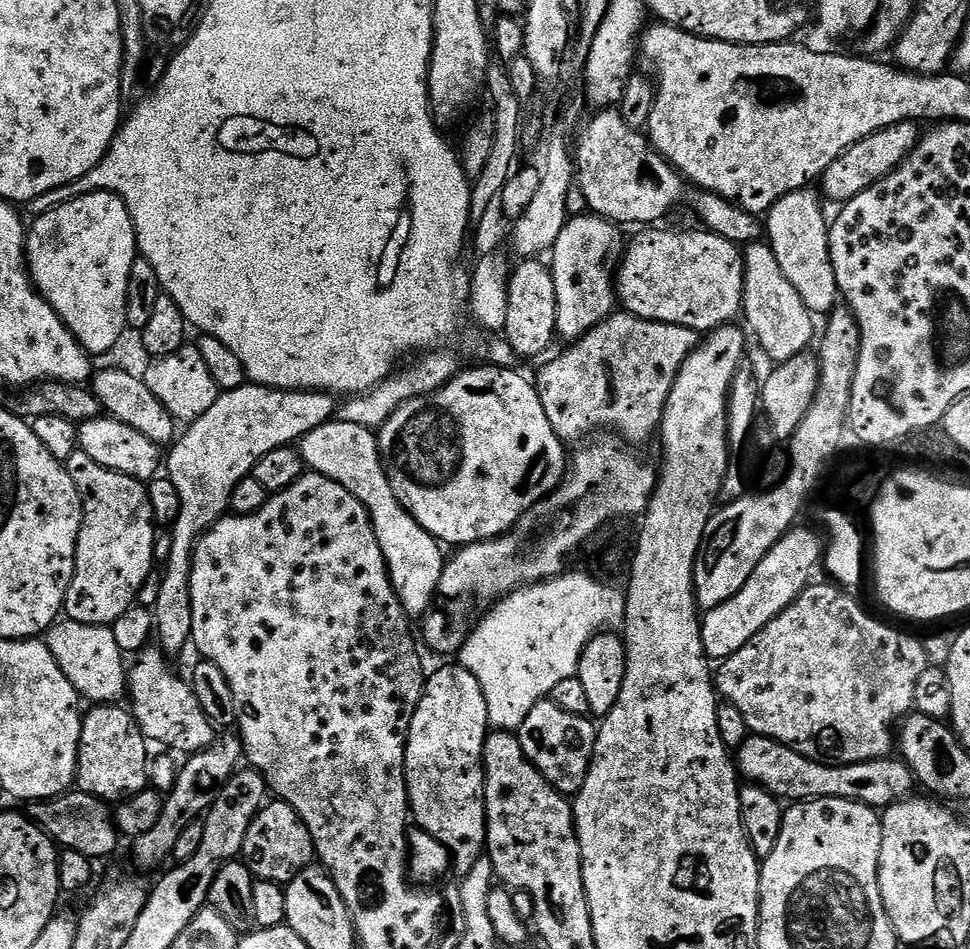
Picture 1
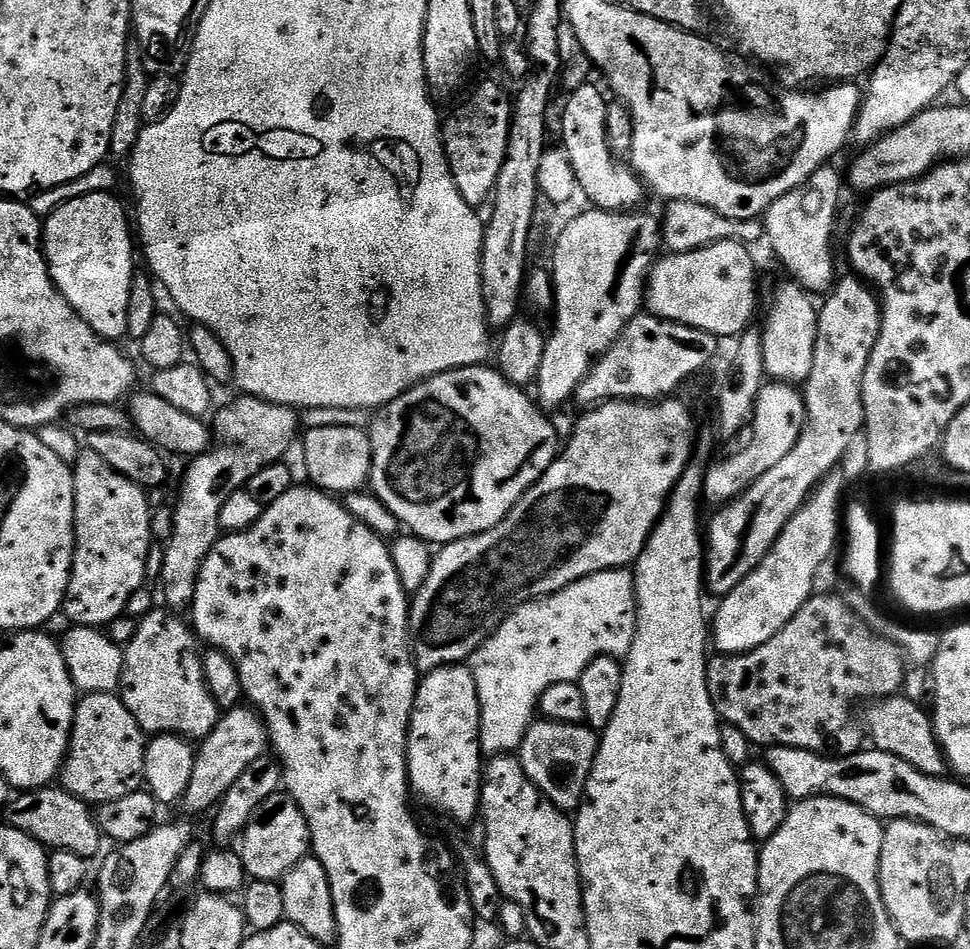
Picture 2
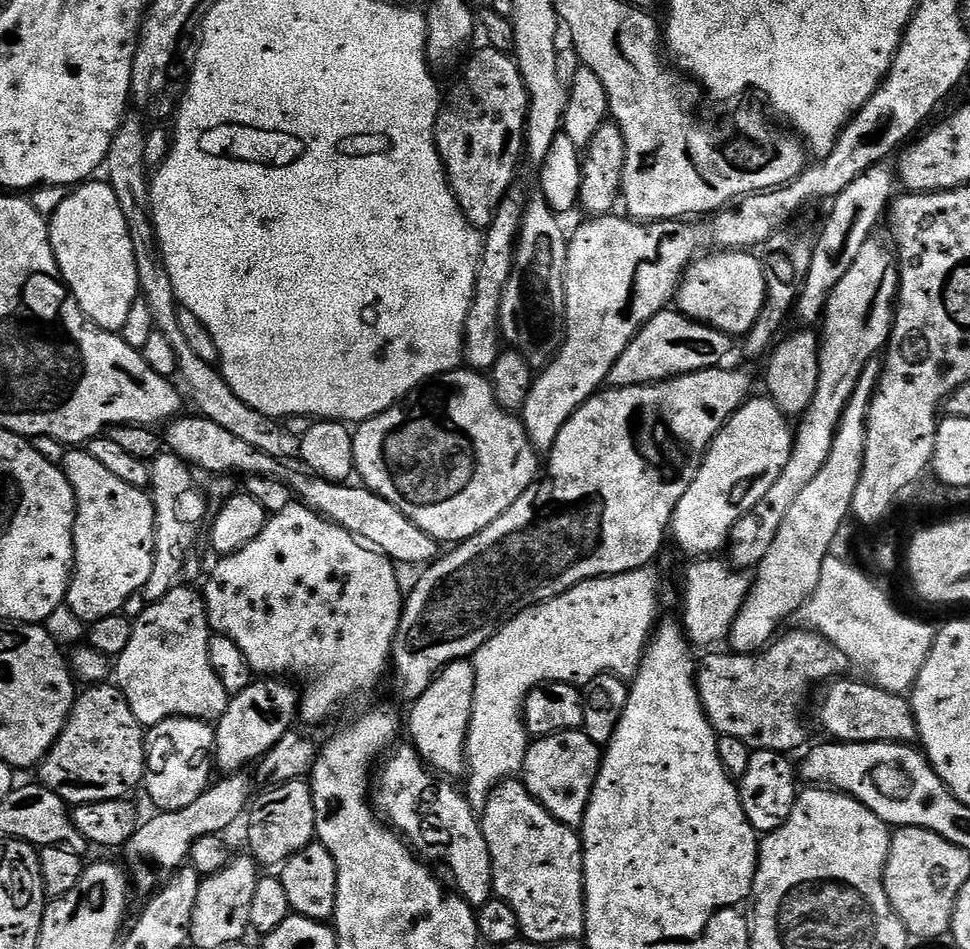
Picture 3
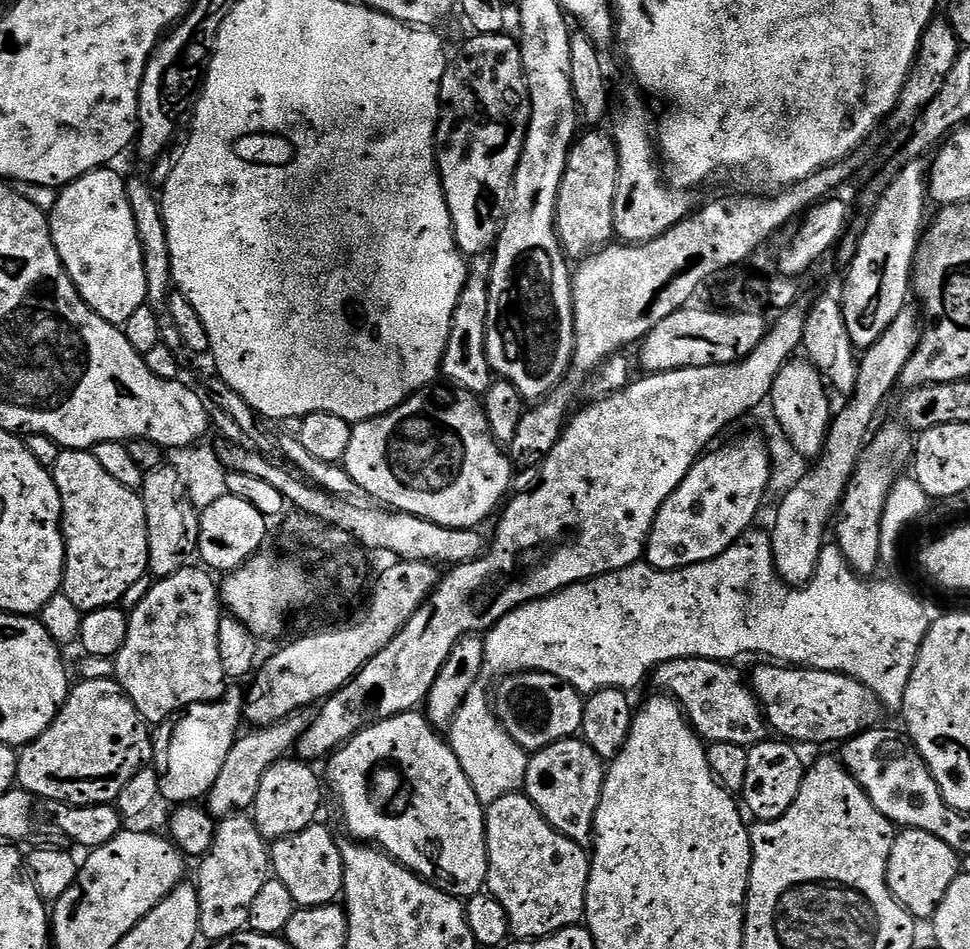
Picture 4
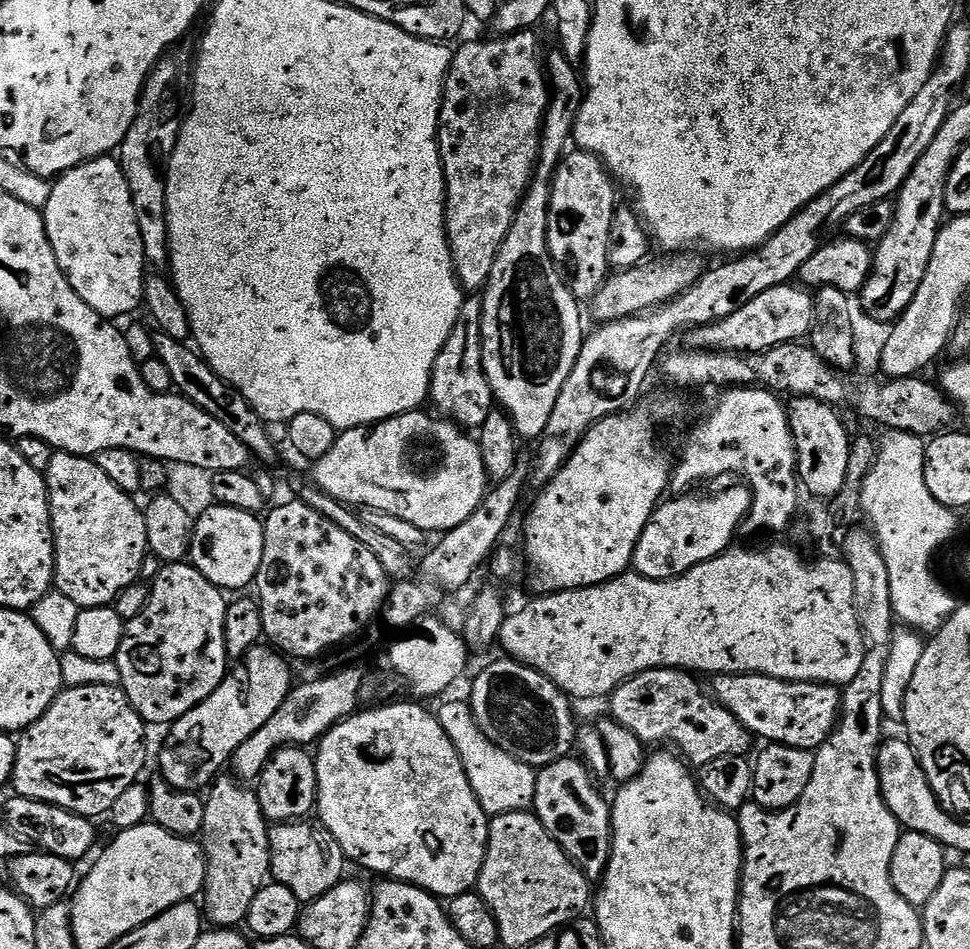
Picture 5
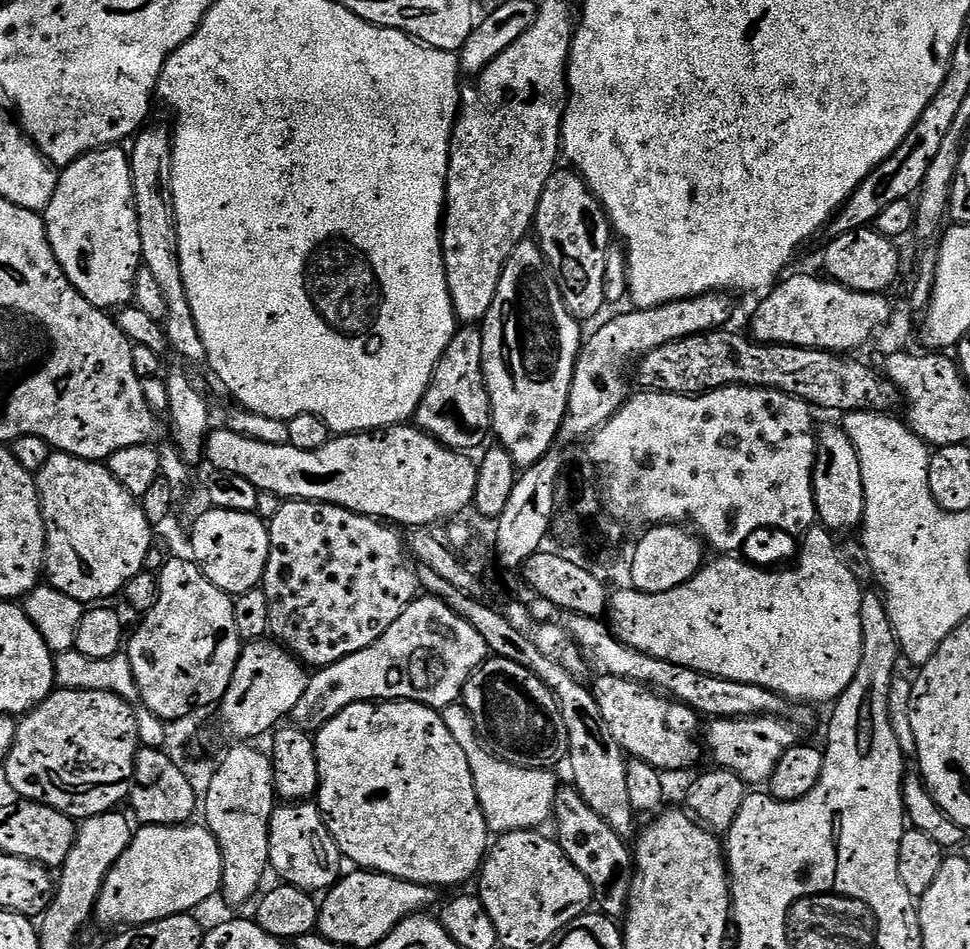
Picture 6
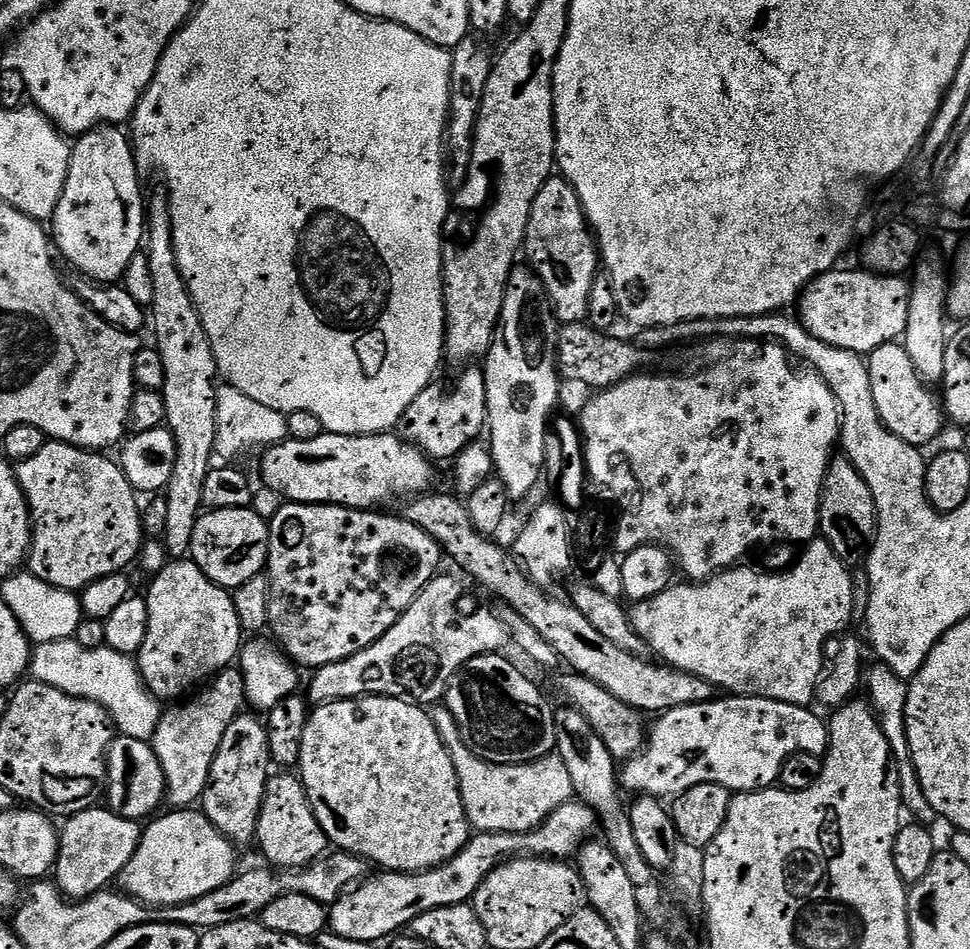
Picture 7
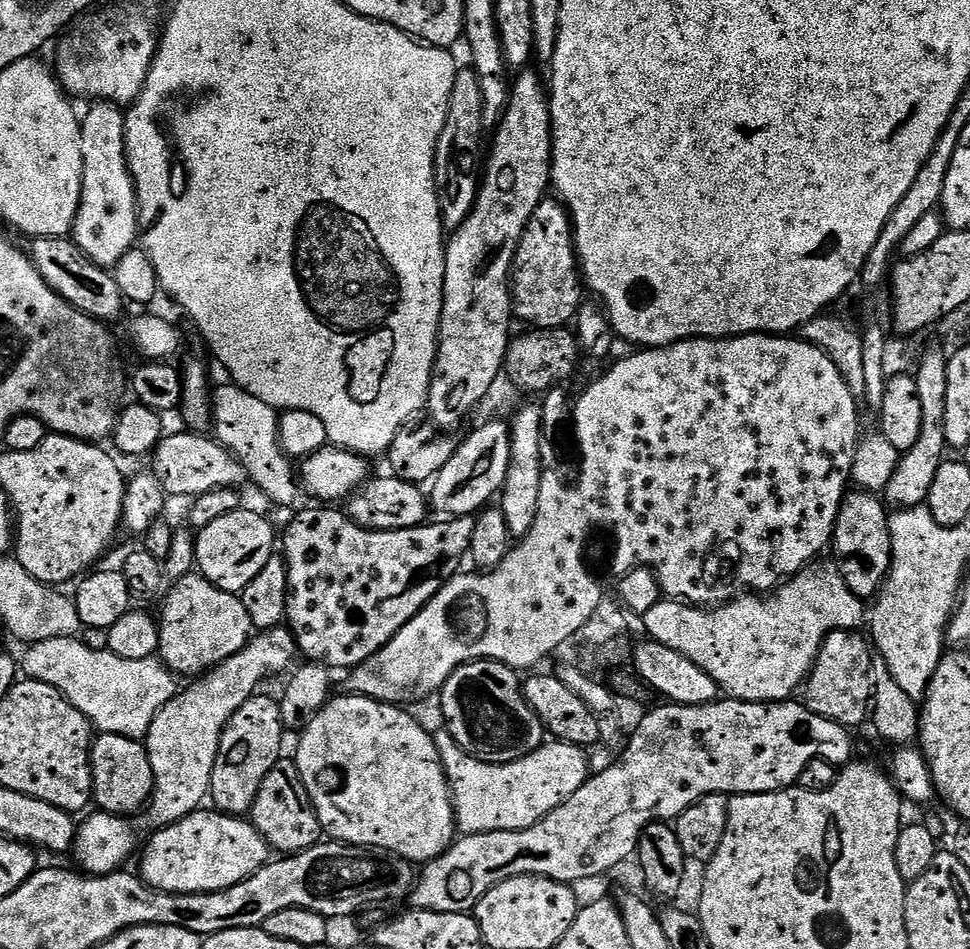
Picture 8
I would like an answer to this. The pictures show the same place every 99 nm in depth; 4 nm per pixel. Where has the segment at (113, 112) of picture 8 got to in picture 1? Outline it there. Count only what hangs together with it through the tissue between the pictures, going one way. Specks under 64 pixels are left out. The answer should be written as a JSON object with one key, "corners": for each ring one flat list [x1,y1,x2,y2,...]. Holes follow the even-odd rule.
{"corners":[[115,192,86,193,42,213,31,223,26,232,26,263,36,291,56,311,58,318,62,318,84,351,99,358,119,342,120,335,128,328,126,294,138,249,136,228,124,200]]}

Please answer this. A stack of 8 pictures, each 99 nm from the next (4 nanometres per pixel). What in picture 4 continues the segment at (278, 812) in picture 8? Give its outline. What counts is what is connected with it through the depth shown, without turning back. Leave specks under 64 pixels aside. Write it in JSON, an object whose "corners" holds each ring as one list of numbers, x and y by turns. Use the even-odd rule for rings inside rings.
{"corners":[[323,822,312,824,293,836,275,841,270,848,270,868,275,879,290,890,290,898,300,908,317,908,335,904,344,891,344,863,340,853,341,841]]}

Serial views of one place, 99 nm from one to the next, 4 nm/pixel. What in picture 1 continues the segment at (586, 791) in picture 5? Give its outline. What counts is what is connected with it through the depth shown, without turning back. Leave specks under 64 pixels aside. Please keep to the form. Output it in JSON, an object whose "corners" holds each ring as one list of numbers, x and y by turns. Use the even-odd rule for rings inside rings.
{"corners":[[552,699,540,700,518,729,526,758,565,798,575,797,588,776,596,745,597,725,588,716,566,714]]}

